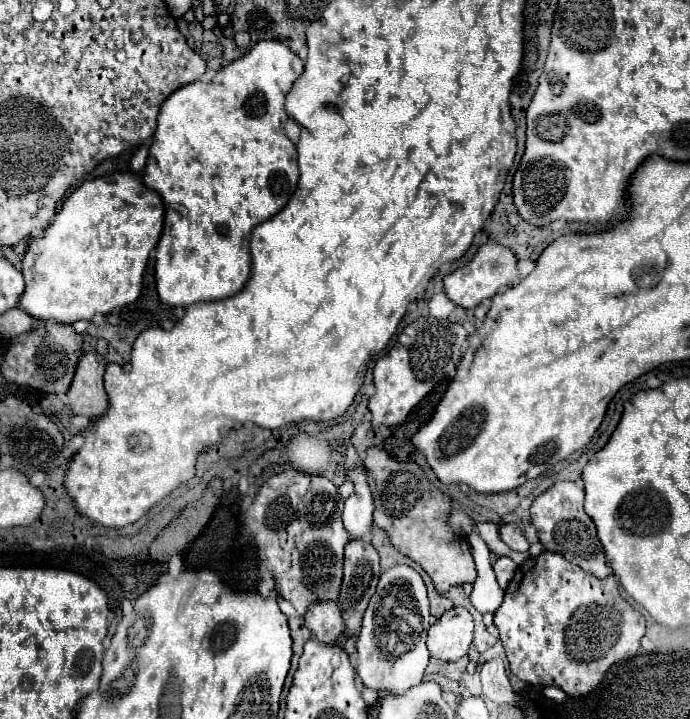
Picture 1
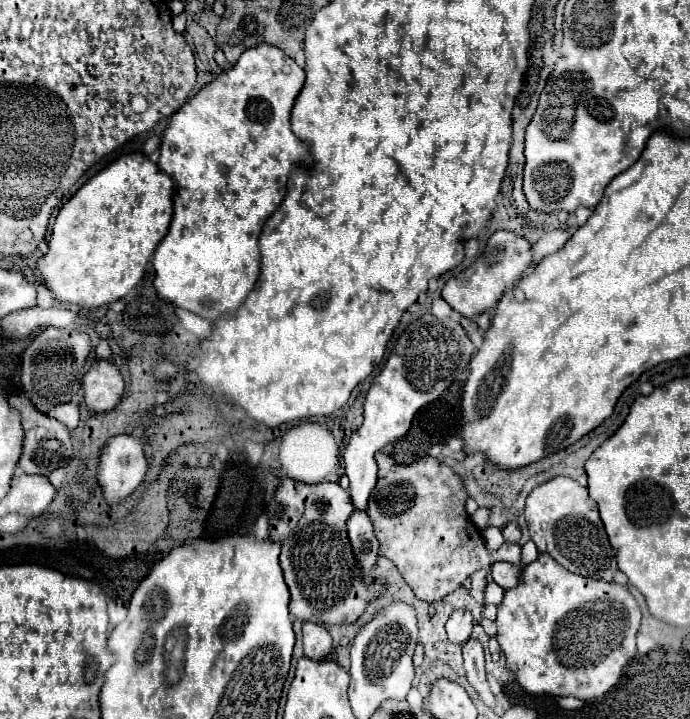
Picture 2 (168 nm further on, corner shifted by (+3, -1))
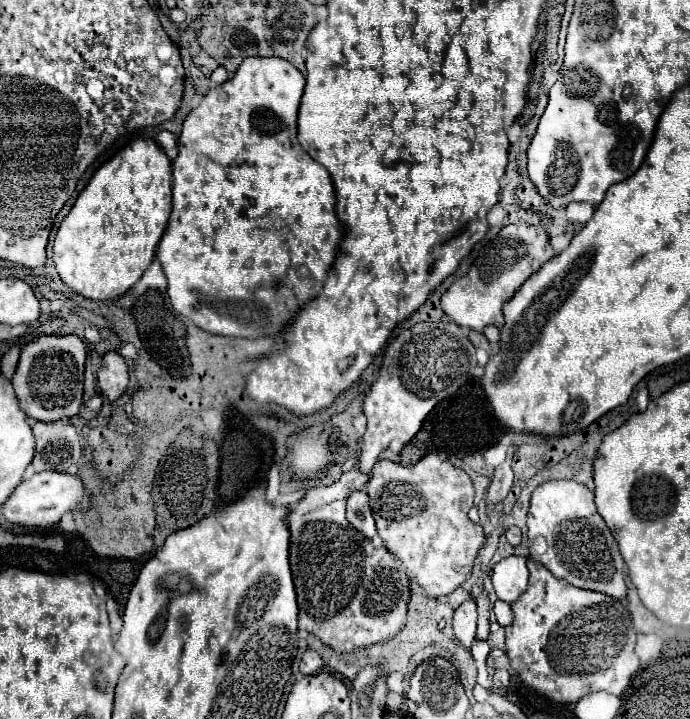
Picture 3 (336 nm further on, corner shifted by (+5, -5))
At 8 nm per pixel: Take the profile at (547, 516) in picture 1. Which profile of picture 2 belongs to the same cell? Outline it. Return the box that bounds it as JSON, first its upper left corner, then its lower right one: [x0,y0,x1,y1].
[524,476,618,582]

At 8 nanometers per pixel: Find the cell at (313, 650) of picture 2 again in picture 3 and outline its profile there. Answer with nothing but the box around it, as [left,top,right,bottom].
[300,650,324,676]

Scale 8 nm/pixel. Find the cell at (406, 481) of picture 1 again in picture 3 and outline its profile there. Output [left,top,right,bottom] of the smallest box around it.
[366,454,484,596]

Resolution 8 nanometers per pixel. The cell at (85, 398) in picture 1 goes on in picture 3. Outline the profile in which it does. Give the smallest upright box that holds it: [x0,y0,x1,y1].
[98,350,128,402]

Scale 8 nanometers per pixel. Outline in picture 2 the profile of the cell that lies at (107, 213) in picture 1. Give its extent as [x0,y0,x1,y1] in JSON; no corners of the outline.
[36,154,174,310]

